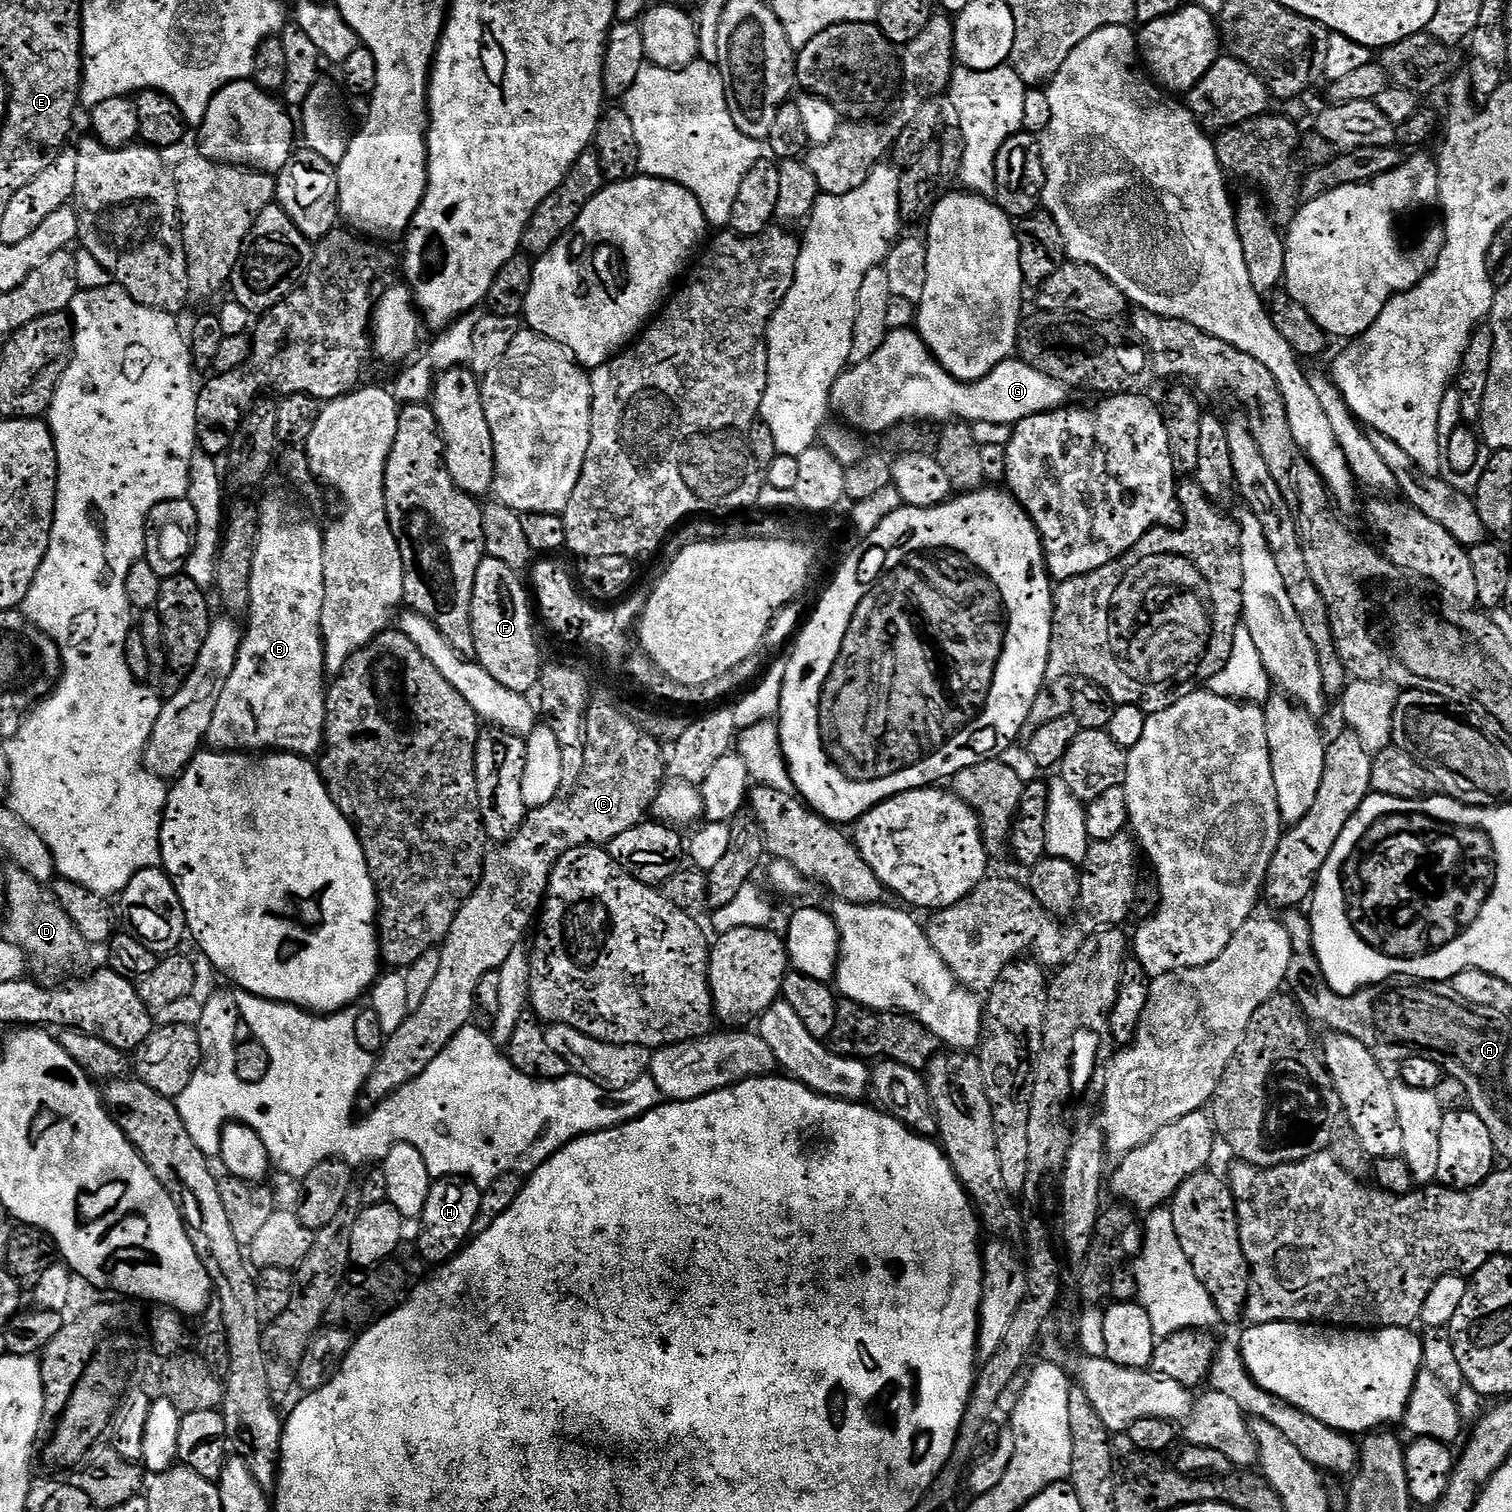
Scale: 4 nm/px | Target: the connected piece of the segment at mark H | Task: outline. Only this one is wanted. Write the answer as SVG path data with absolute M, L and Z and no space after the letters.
M441 1176L433 1179L430 1198L426 1198L426 1206L418 1217L420 1237L416 1240L416 1248L426 1263L431 1266L447 1264L463 1250L472 1236L471 1227L478 1217L481 1195L481 1185L467 1176Z

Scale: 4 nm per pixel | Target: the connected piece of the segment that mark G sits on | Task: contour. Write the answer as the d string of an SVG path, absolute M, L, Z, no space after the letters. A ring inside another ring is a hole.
M897 328L889 331L887 338L882 342L882 346L878 346L878 350L874 350L874 354L870 354L870 358L866 358L866 362L858 362L857 364L845 368L844 372L834 382L828 402L831 411L835 413L835 415L837 412L837 414L844 419L841 421L843 421L847 427L861 434L869 434L868 432L883 434L896 424L907 424L909 422L937 422L936 420L940 420L939 422L967 422L972 426L975 426L978 423L996 423L1015 426L1017 422L1025 420L1027 416L1032 416L1035 412L1054 412L1058 408L1065 407L1065 405L1069 403L1068 396L1070 396L1069 389L1065 388L1063 384L1059 384L1054 378L1050 378L1046 374L1034 370L1019 358L1003 360L997 368L990 370L990 374L986 374L986 378L982 378L981 380L974 380L971 382L956 380L943 366L941 366L941 364L939 364L939 362L937 362L937 360L935 360L935 358L932 357L932 351L926 346L926 342L920 337L919 332L912 328Z

